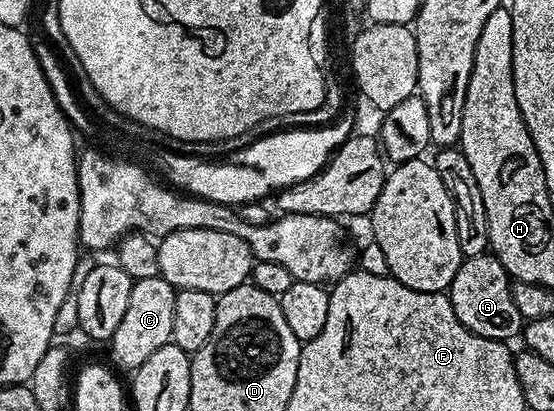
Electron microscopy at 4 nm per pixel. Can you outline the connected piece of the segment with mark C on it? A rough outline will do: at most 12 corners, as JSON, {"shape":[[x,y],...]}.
{"shape":[[137,279],[116,332],[113,365],[133,372],[171,345],[176,291]]}

